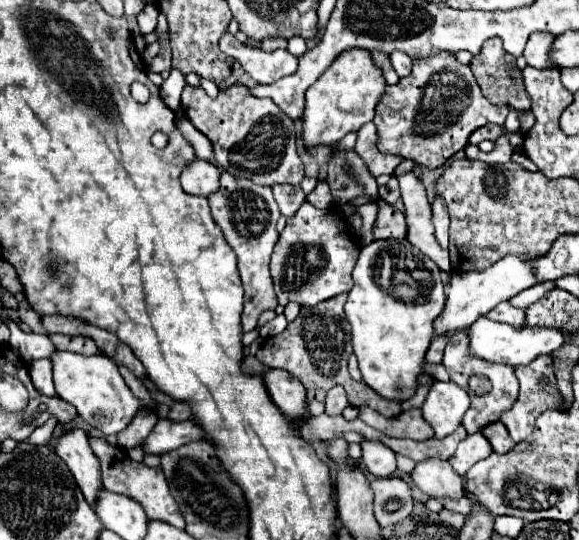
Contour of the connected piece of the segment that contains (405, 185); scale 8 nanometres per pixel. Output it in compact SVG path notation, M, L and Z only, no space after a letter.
M406 173L398 177L402 201L404 201L404 215L408 223L408 235L406 239L416 245L424 255L428 255L434 263L440 265L442 271L450 271L450 259L448 251L440 249L436 237L434 237L434 225L432 225L432 205L426 199L424 185L414 177L414 173Z

